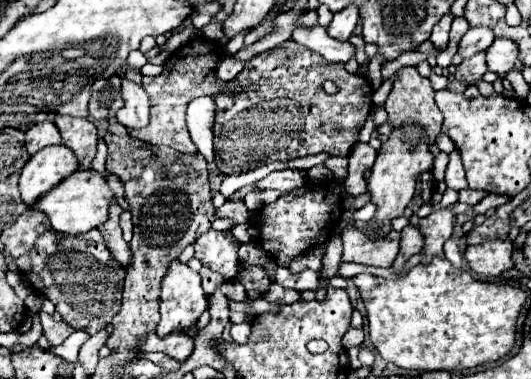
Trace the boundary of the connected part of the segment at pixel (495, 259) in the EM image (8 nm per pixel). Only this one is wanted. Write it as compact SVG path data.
M488 238L480 244L466 248L466 260L472 272L482 274L486 278L496 278L500 272L514 268L512 260L512 240L502 238Z

